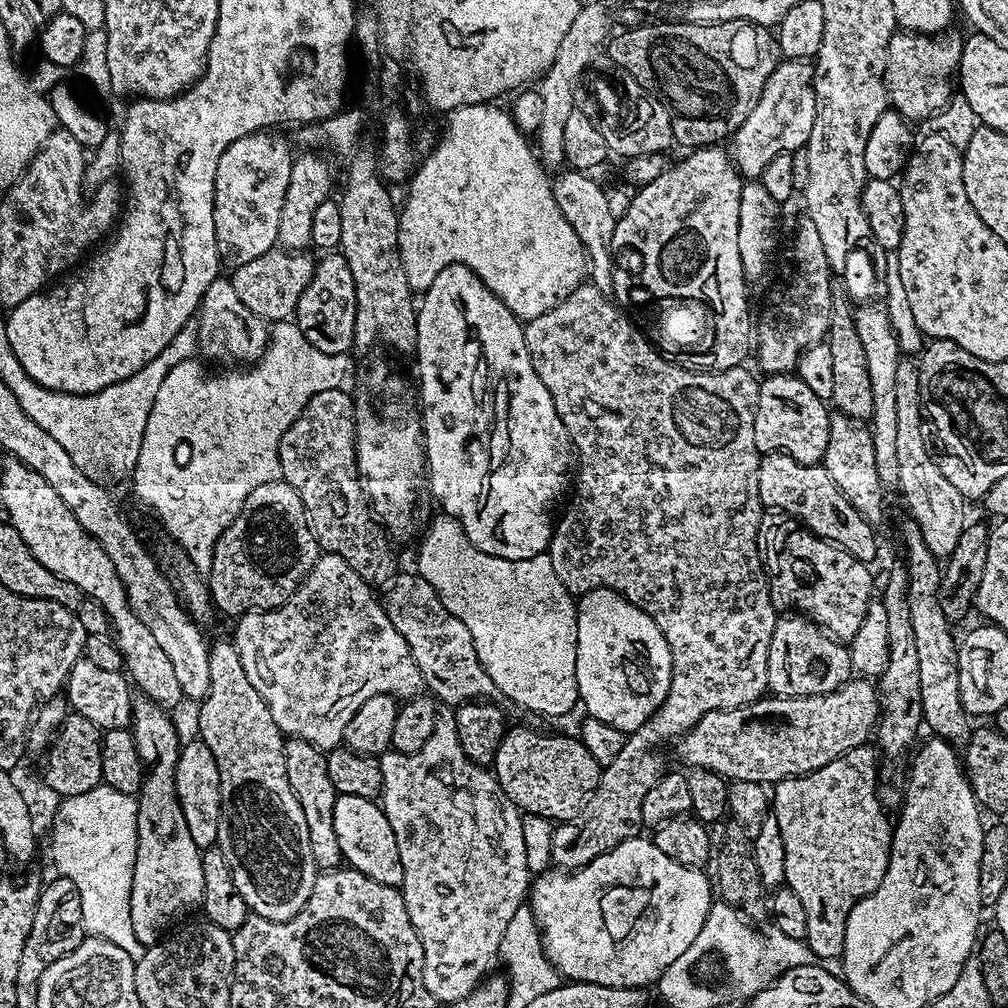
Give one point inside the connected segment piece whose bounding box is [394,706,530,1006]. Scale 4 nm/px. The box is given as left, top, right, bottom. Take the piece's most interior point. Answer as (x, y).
(463, 880)

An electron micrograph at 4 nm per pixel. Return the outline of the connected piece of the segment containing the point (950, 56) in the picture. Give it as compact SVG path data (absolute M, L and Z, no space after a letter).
M897 30L892 33L890 42L888 43L888 49L886 50L886 70L884 71L884 85L888 91L888 103L895 111L899 112L905 120L909 122L915 122L915 120L924 120L927 118L935 117L936 113L940 111L948 102L948 97L953 95L954 81L957 79L960 70L960 55L964 49L964 40L961 37L952 36L949 40L940 40L944 38L937 38L932 34L917 34L907 30Z

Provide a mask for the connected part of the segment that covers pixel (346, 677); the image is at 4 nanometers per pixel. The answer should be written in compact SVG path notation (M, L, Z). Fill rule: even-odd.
M324 552L314 562L312 569L308 571L308 577L296 587L296 593L281 608L246 612L235 621L234 643L238 650L238 658L242 658L242 670L246 670L246 678L250 682L250 686L254 686L254 690L258 690L258 694L271 710L274 722L285 737L305 740L321 750L331 750L343 741L346 722L350 722L350 718L354 718L354 714L358 714L358 706L362 706L362 702L367 702L375 696L395 696L401 701L406 701L425 691L423 674L415 662L410 646L407 645L406 639L402 638L402 634L395 630L390 618L384 613L377 594L375 596L372 592L375 592L373 585L367 584L361 576L354 574L354 570L350 570L348 563L342 558L338 558L338 554Z

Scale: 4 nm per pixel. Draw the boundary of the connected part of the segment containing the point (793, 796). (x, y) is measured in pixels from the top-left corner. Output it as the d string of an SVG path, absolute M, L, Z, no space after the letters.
M861 746L851 748L849 752L844 752L836 760L832 760L826 766L818 770L808 772L805 776L789 776L778 781L770 792L770 812L776 817L778 830L782 830L782 846L786 846L786 874L784 884L791 888L794 894L798 894L798 899L802 901L802 906L806 909L806 930L808 931L807 943L810 950L821 960L832 960L843 957L844 955L844 935L846 934L846 922L850 910L862 898L869 896L882 882L886 874L888 859L892 853L892 833L894 831L893 821L888 821L888 816L884 813L884 808L880 805L880 796L877 785L878 752L875 747Z

